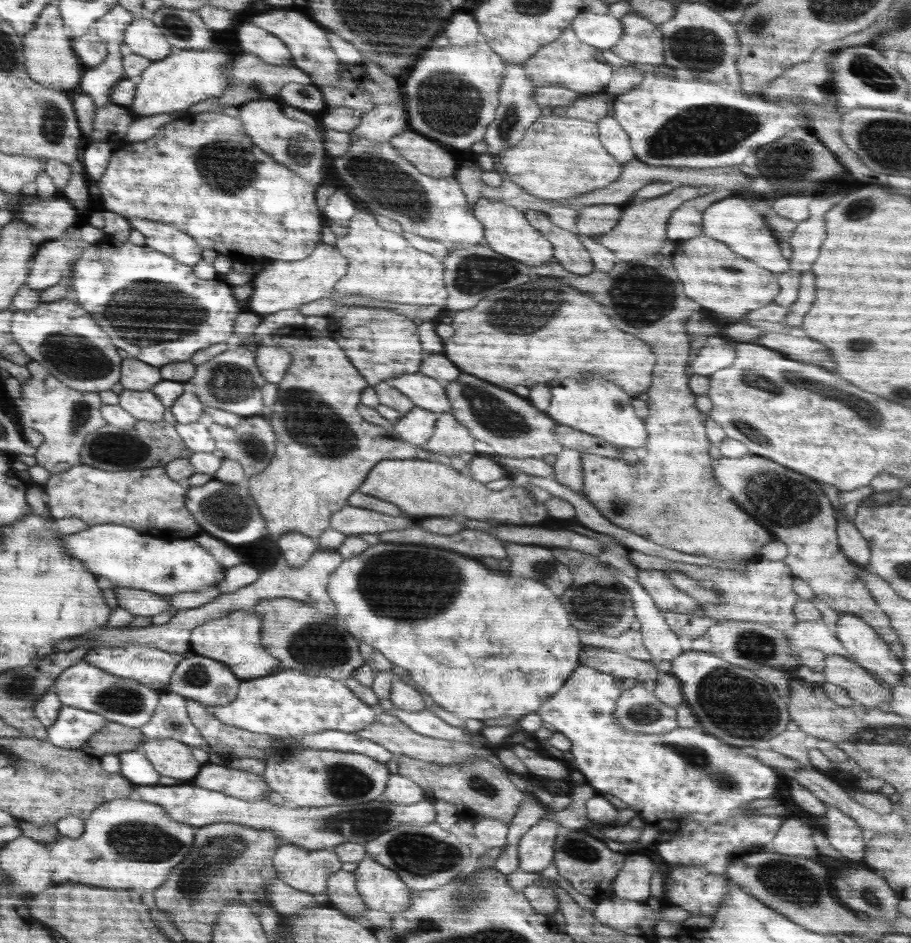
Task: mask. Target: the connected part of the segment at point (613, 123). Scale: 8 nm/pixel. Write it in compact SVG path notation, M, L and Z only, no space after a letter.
M607 113L597 122L597 130L602 146L605 146L611 156L621 165L636 159L628 134L624 132L612 113Z

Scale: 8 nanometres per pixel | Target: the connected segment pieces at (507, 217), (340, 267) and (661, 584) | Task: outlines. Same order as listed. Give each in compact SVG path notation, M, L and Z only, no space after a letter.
M481 198L472 206L474 216L483 224L485 243L498 254L524 262L530 266L540 266L552 258L552 244L526 220L523 211L510 206L506 200Z
M318 244L316 250L300 262L272 262L264 270L260 270L254 280L250 308L260 316L268 316L274 314L276 310L298 308L318 298L328 298L336 282L346 274L346 270L348 270L346 258L342 258L340 252L328 244Z
M639 569L638 582L650 593L658 610L662 610L670 630L680 639L694 640L712 628L714 618L702 616L700 602L677 586L665 571Z

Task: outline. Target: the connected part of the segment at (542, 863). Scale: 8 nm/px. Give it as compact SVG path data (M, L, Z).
M548 820L538 822L524 833L518 845L518 869L525 873L540 873L554 859L556 836L568 832L558 823Z

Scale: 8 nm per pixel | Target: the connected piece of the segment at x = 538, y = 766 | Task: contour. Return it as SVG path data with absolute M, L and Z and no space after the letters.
M514 746L512 748L514 754L526 764L526 768L530 772L534 772L534 775L544 776L548 778L554 778L554 780L562 780L570 786L570 782L574 782L571 776L568 776L568 768L564 764L560 764L558 760L552 760L552 758L542 758L538 756L536 752L524 748L524 746Z

